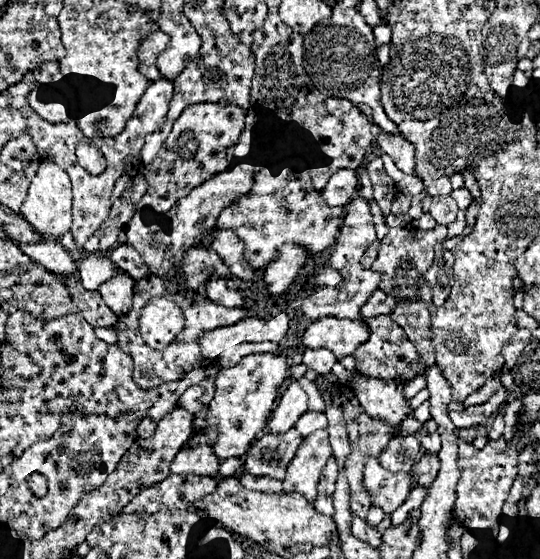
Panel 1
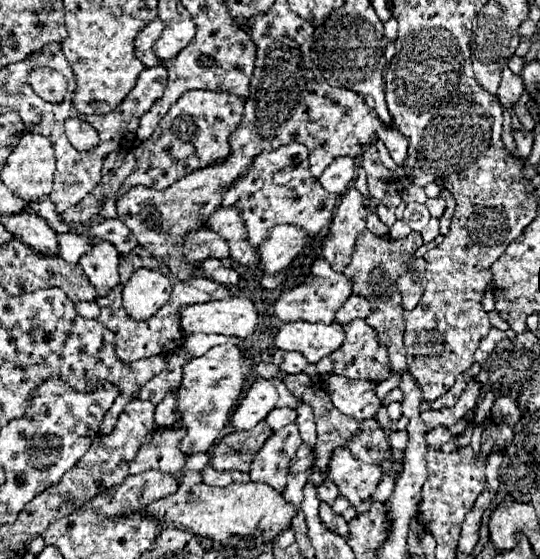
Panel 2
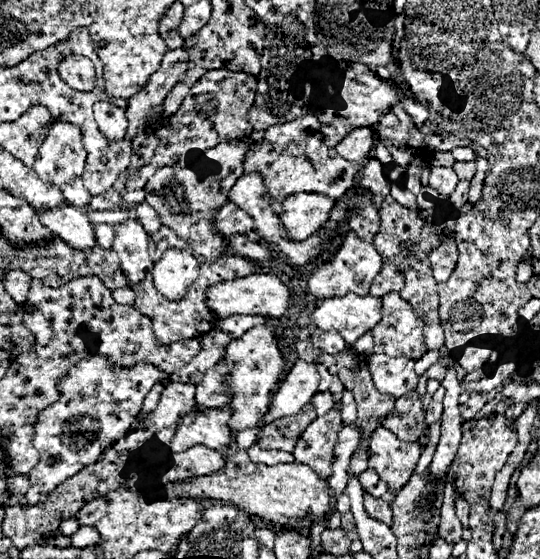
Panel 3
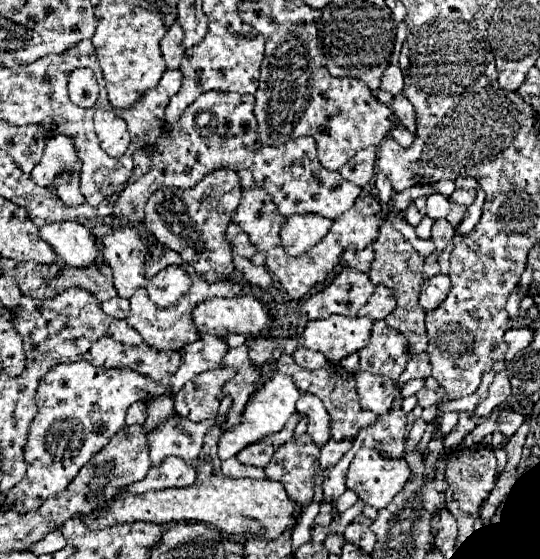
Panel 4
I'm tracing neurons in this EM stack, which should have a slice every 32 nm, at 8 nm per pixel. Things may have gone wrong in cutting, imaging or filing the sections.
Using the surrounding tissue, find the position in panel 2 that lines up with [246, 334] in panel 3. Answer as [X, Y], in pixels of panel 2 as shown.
[209, 353]

